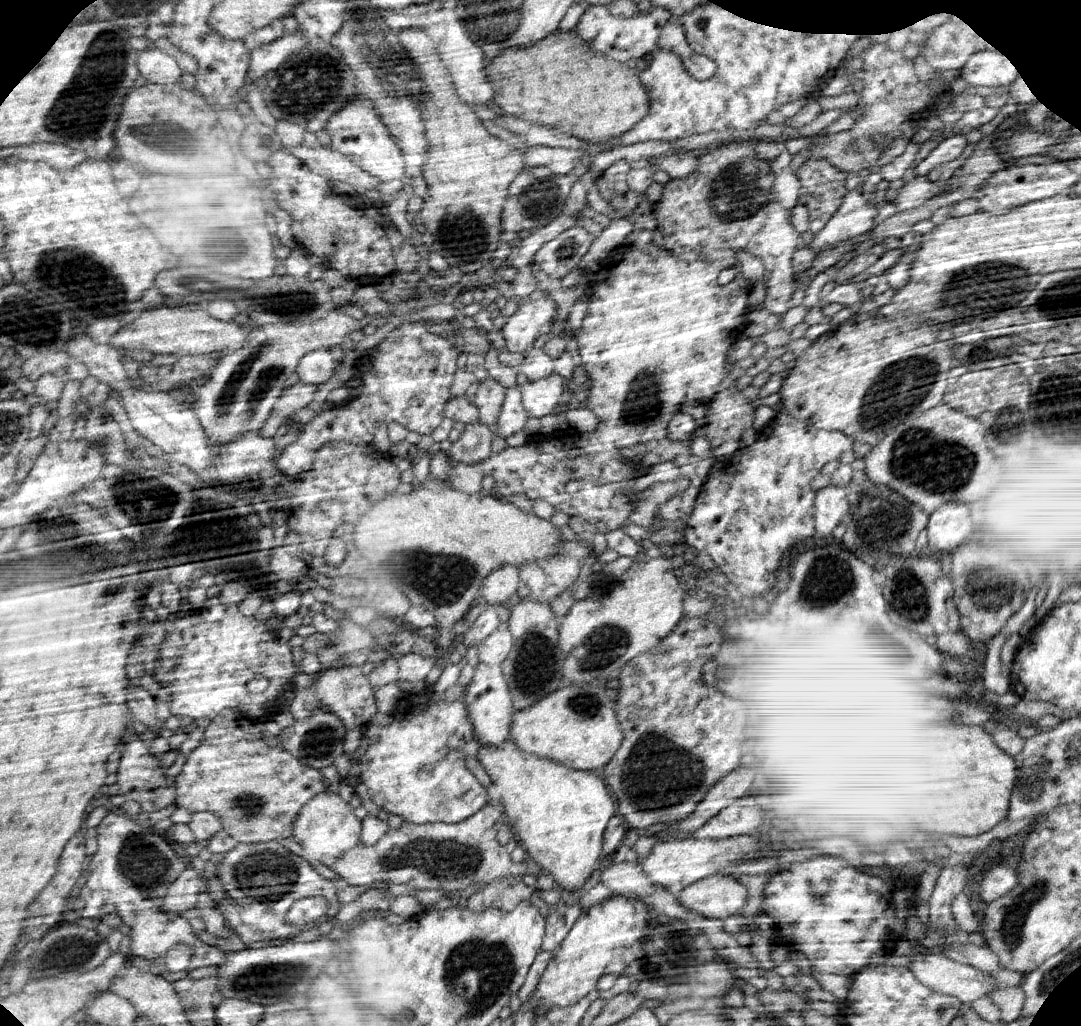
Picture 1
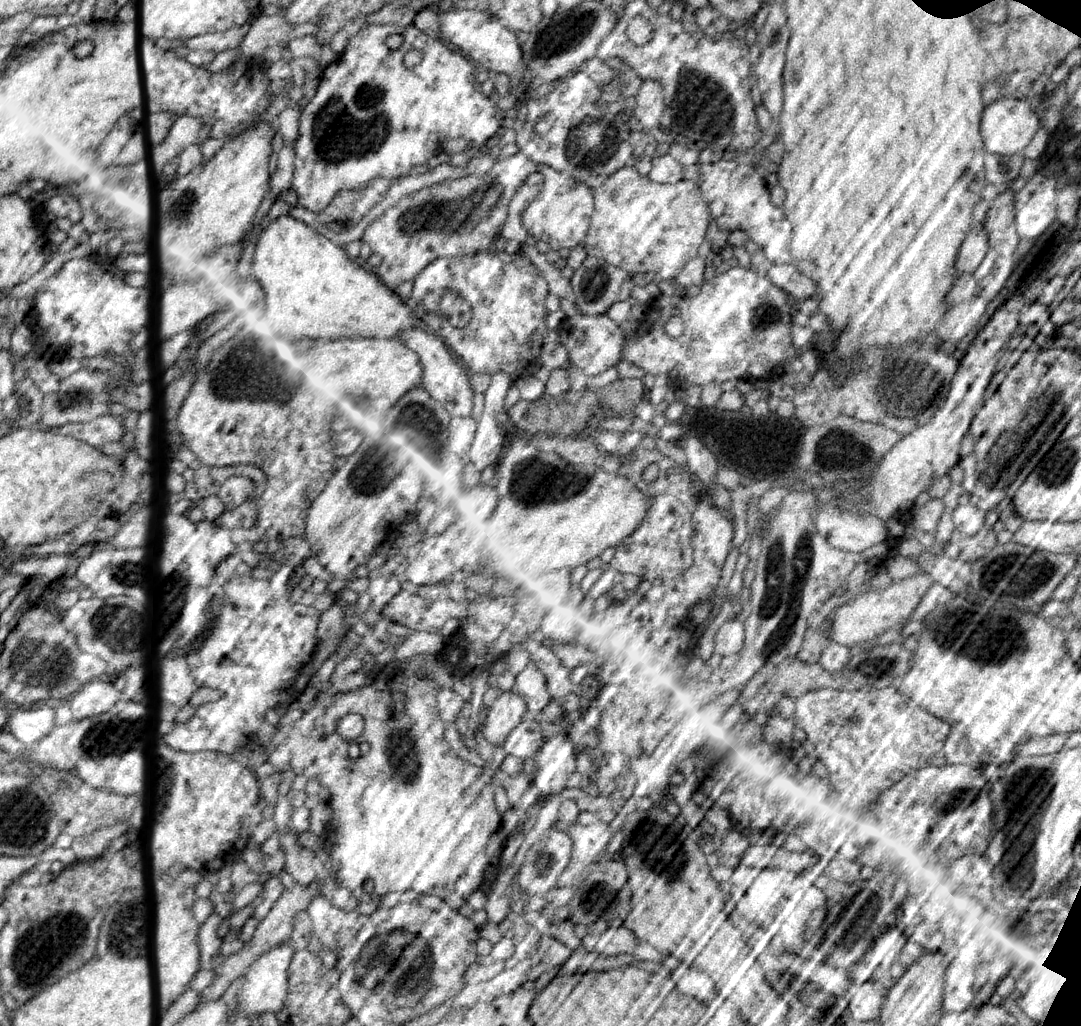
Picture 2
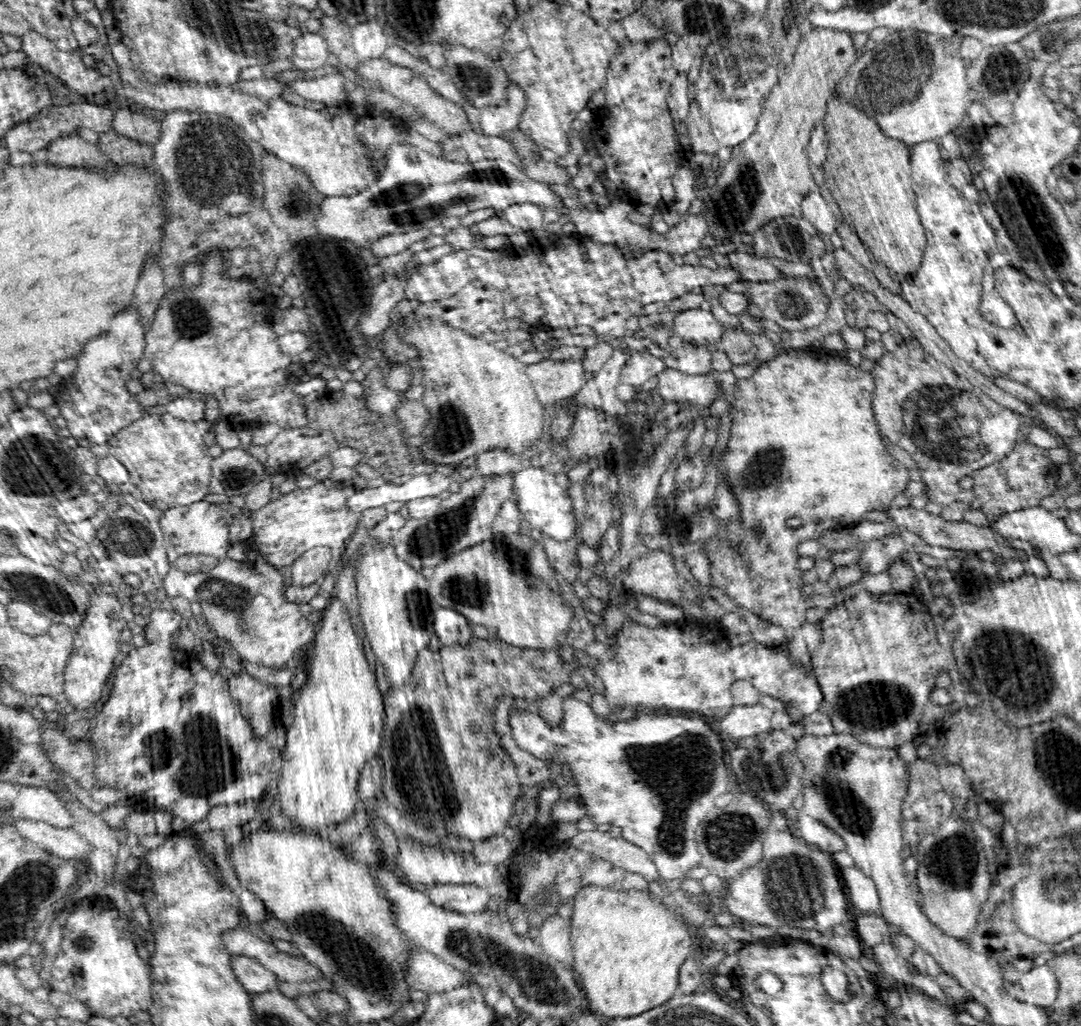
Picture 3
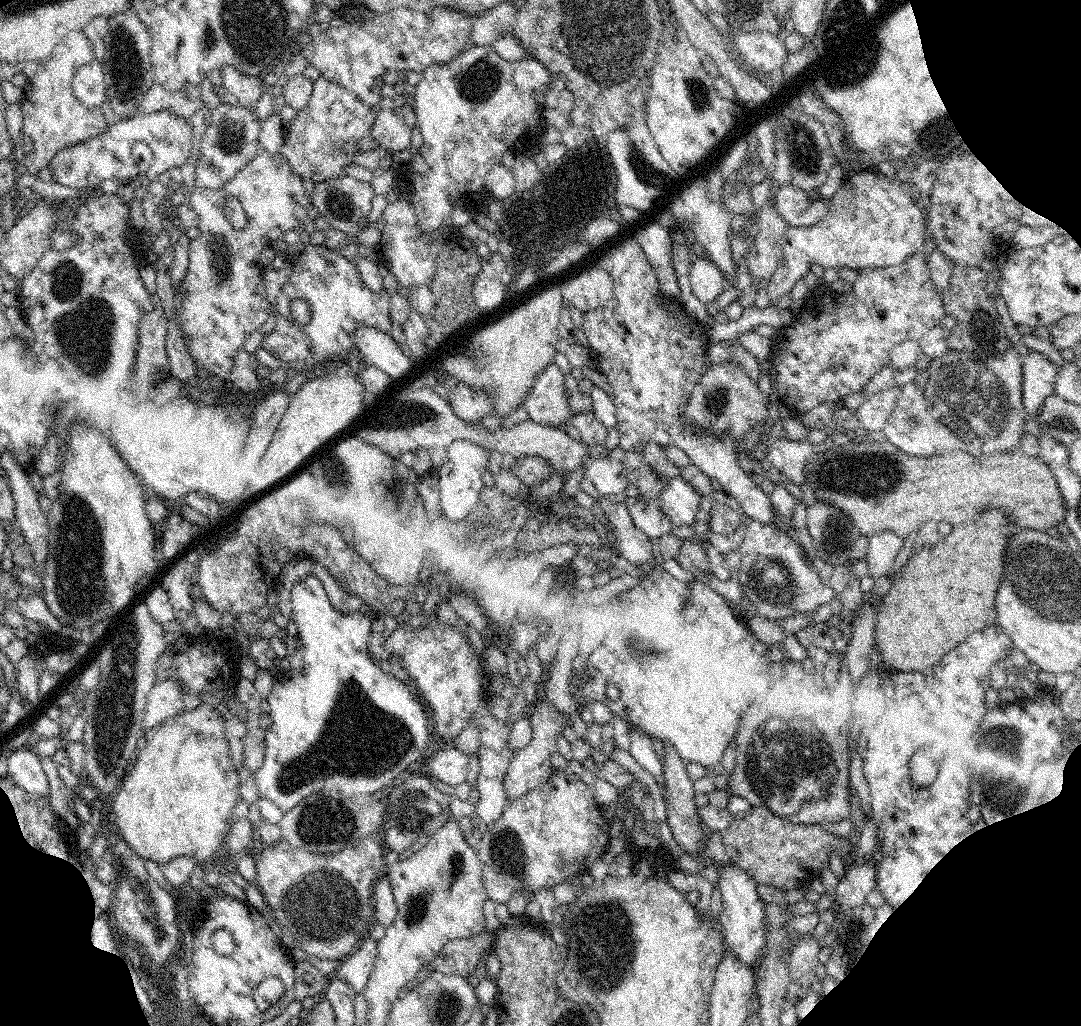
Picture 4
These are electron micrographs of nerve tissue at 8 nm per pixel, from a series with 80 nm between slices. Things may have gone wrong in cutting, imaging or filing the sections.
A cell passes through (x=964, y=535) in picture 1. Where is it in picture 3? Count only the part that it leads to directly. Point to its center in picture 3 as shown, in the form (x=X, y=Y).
(x=813, y=833)

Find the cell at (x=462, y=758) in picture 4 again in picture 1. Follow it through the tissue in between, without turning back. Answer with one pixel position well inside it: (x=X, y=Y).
(x=832, y=506)

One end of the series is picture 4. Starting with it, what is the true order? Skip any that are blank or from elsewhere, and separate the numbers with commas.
4, 3, 2, 1

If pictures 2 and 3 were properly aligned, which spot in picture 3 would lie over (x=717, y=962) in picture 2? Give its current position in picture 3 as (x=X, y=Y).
(x=794, y=124)

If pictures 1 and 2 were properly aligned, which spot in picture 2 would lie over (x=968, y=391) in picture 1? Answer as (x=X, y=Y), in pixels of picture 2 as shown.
(x=118, y=806)

